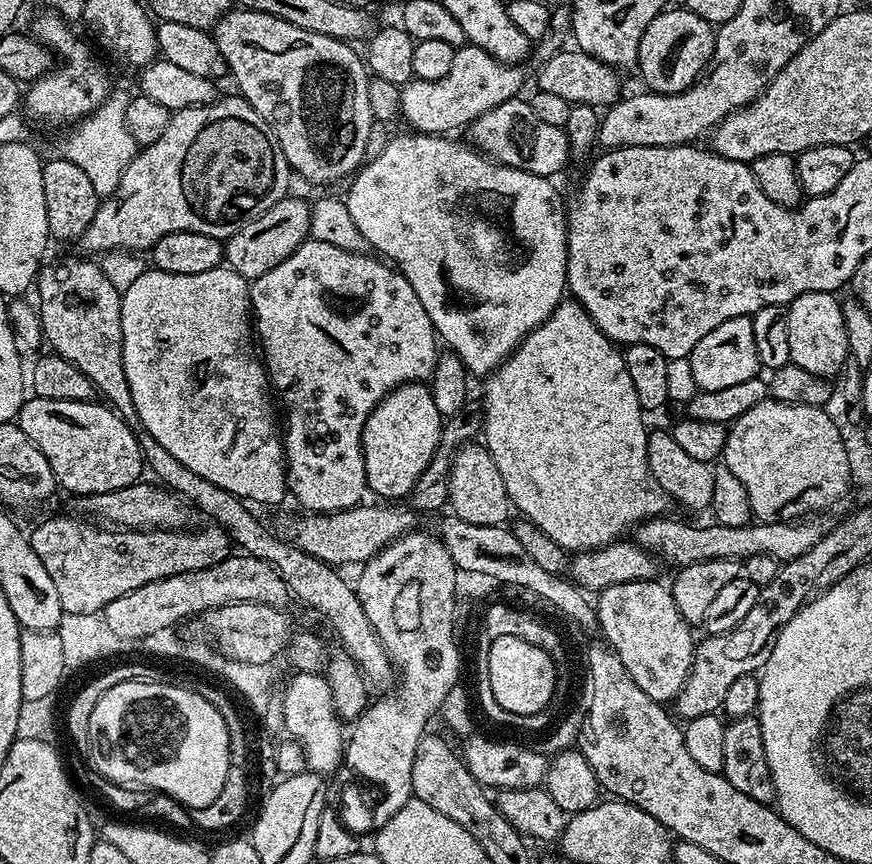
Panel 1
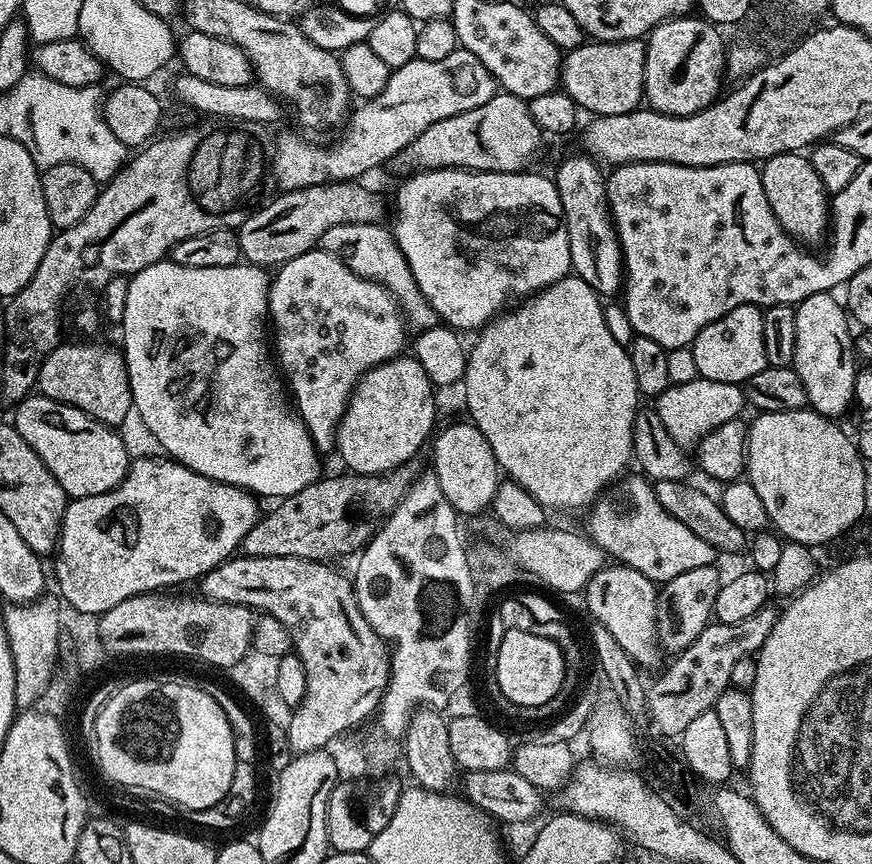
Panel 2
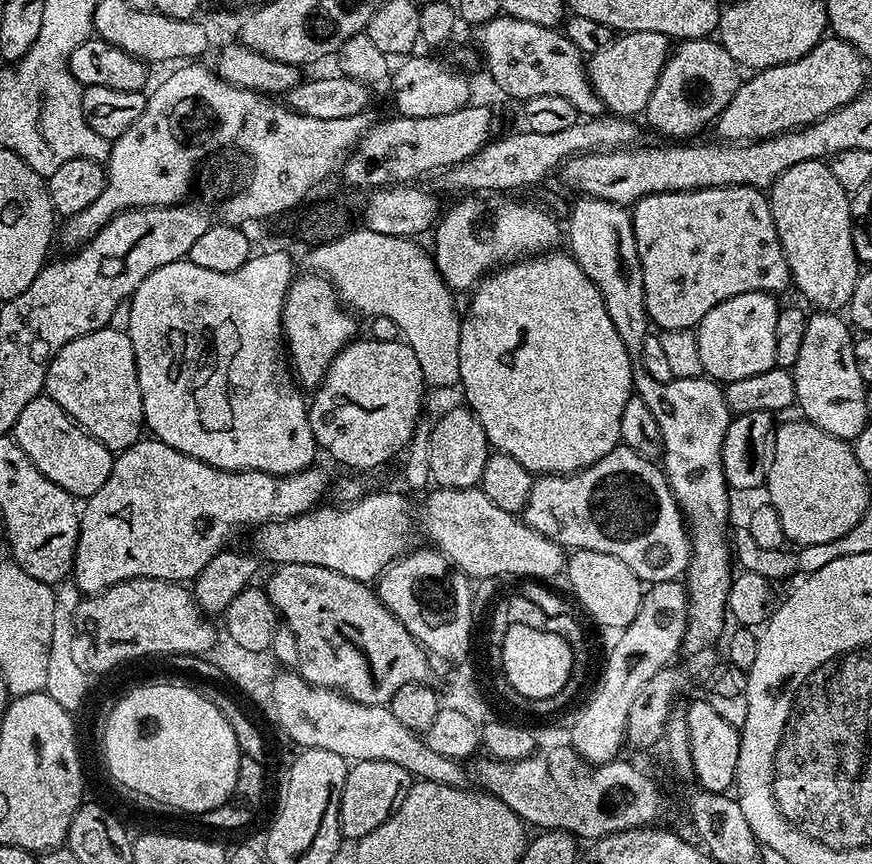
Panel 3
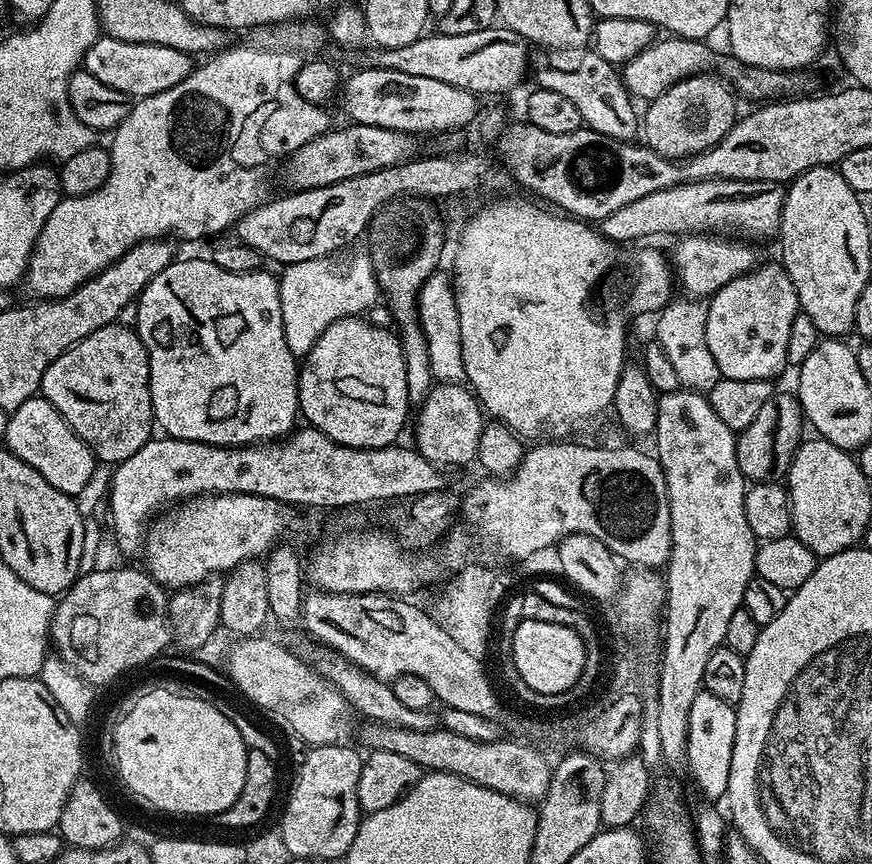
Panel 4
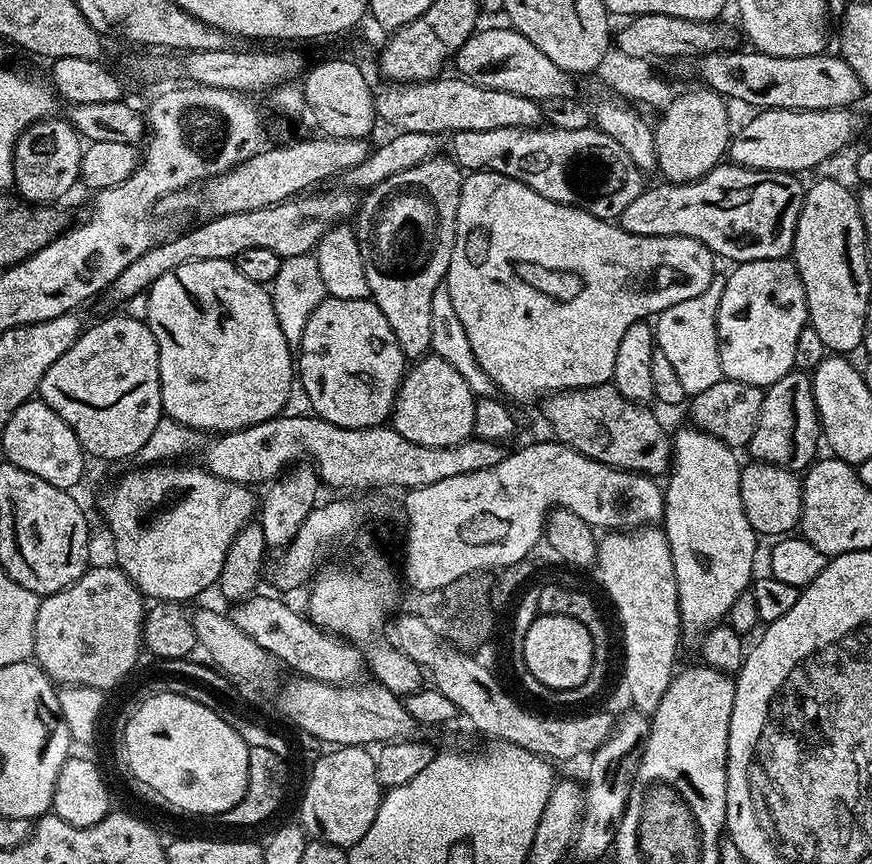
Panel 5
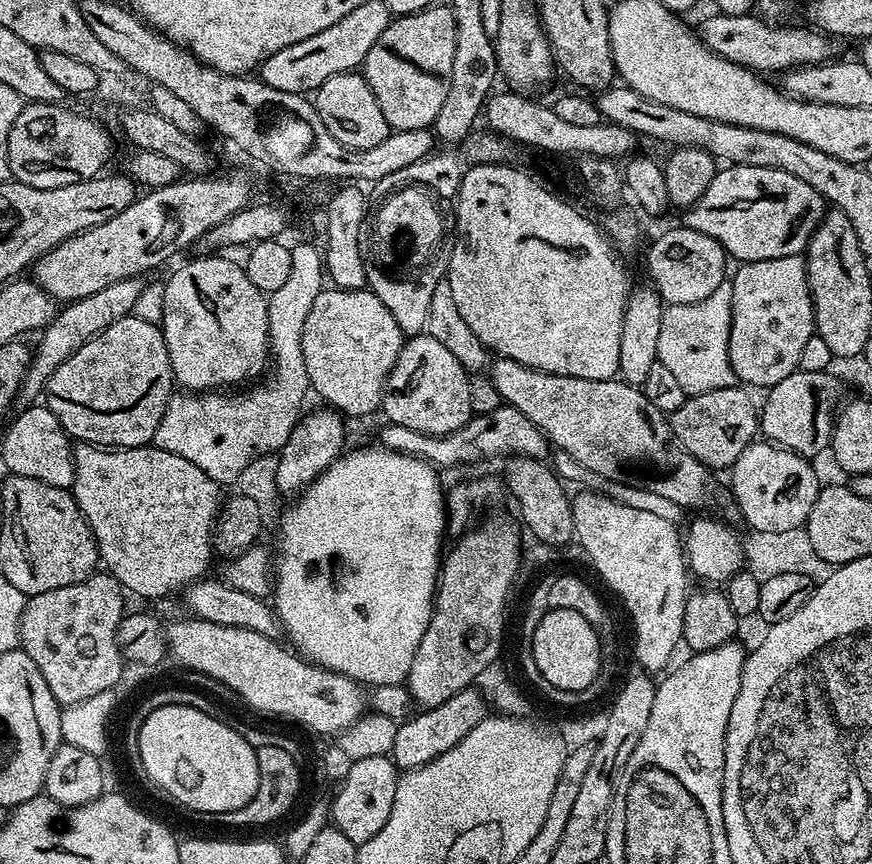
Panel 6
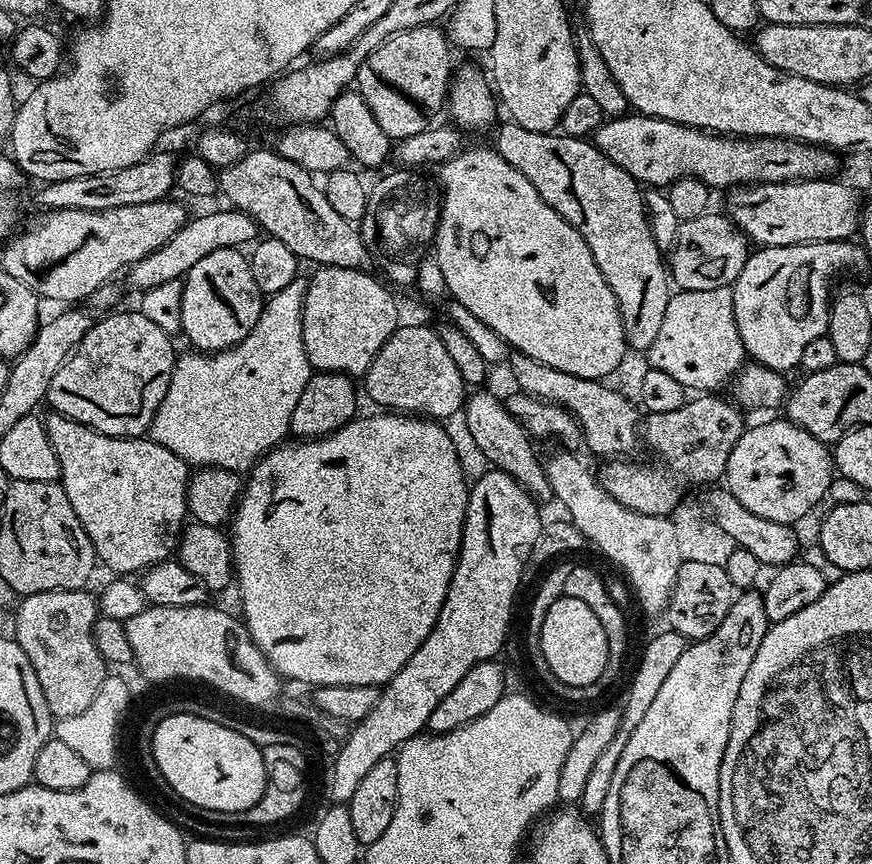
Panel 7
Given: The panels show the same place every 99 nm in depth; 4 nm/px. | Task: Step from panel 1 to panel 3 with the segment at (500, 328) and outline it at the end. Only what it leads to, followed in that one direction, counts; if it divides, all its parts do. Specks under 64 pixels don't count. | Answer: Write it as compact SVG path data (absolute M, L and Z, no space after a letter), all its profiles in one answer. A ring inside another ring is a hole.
M468 194L452 209L445 211L435 225L434 259L441 277L452 290L475 289L476 285L501 266L517 260L539 256L555 249L562 240L562 224L539 203L511 200L508 194L492 194L480 199Z

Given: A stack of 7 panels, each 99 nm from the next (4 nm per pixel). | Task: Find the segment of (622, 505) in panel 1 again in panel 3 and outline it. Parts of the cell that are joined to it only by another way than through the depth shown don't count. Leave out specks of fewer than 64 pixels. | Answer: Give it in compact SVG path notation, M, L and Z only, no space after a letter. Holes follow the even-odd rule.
M549 250L539 256L517 260L485 276L471 293L473 296L468 304L468 316L466 312L461 319L461 338L458 339L458 384L460 388L464 387L464 396L468 399L467 407L482 426L489 445L497 453L504 453L520 462L531 474L577 472L579 468L589 468L600 458L606 458L606 454L610 454L610 450L614 450L621 443L622 410L626 410L626 402L634 394L631 380L632 359L628 357L618 330L614 330L614 322L610 322L610 314L606 314L606 306L602 302L600 292L594 282L590 282L590 278L582 272L582 266L576 259L567 251L560 251Z

